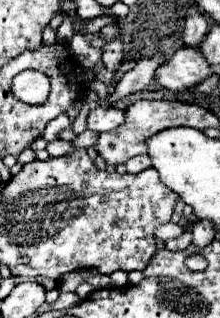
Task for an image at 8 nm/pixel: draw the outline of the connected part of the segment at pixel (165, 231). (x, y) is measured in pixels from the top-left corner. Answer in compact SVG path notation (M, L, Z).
M166 222L166 224L162 224L162 226L158 226L158 228L154 230L154 238L166 242L166 240L170 240L170 238L178 238L178 236L182 234L182 230L184 230L184 228L178 226L178 224L174 224L174 222Z

